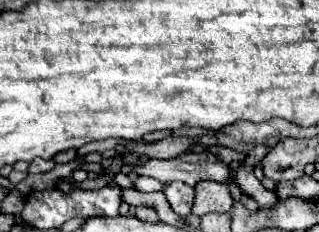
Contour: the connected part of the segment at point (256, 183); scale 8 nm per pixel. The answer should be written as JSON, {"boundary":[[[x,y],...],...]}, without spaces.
{"boundary":[[[240,166],[238,168],[238,174],[236,174],[236,180],[238,180],[238,186],[244,194],[252,196],[260,206],[272,206],[276,202],[276,194],[274,192],[268,192],[260,180],[254,176],[252,168],[244,168]]]}

